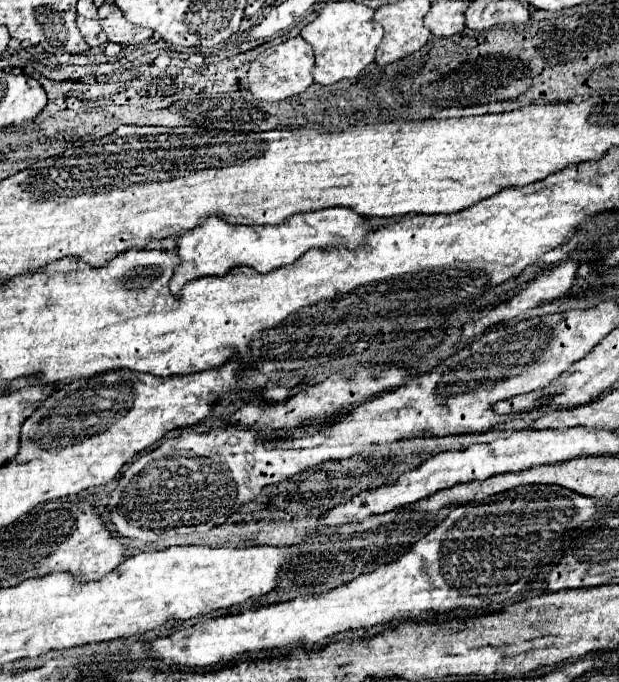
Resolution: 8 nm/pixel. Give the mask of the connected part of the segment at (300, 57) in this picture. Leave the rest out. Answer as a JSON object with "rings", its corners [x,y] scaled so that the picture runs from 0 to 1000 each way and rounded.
{"rings":[[[481,51],[475,57],[465,57],[465,60],[452,63],[452,66],[443,66],[443,69],[426,72],[407,89],[404,104],[401,104],[404,136],[414,145],[423,145],[423,148],[456,148],[462,142],[472,142],[472,139],[481,139],[481,136],[494,133],[507,122],[504,104],[507,104],[507,75]]]}

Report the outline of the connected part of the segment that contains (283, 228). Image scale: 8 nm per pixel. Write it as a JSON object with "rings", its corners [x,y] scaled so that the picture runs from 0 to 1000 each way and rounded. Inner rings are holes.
{"rings":[[[533,304],[533,306],[504,309],[504,312],[481,312],[481,315],[465,318],[452,330],[372,330],[362,321],[352,321],[349,315],[342,315],[339,321],[333,321],[333,327],[326,327],[326,333],[317,333],[313,339],[300,339],[300,345],[291,345],[291,350],[288,350],[291,389],[275,412],[275,427],[288,430],[294,424],[294,418],[307,409],[330,406],[330,403],[362,403],[365,397],[372,397],[375,391],[384,391],[384,389],[404,389],[420,400],[433,400],[446,391],[459,391],[459,389],[475,386],[498,365],[507,365],[507,362],[530,365],[530,362],[543,362],[546,356],[556,356],[562,365],[575,365],[575,362],[591,359],[591,348],[601,339],[604,336],[601,336],[598,321],[578,315],[565,304]]]}

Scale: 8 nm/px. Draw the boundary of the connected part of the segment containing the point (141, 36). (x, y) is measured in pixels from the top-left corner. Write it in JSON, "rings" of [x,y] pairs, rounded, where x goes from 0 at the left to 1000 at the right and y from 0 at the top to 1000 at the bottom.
{"rings":[[[184,4],[162,7],[158,25],[162,25],[162,34],[165,34],[171,51],[174,51],[174,60],[181,60],[181,63],[226,66],[246,54],[242,43],[233,43],[233,40],[223,40],[223,37],[204,31],[197,16],[191,16],[191,10]]]}

